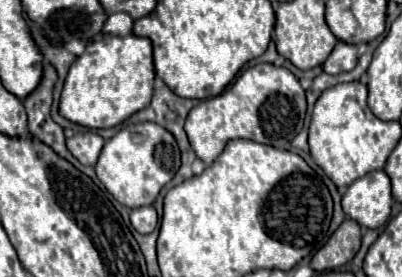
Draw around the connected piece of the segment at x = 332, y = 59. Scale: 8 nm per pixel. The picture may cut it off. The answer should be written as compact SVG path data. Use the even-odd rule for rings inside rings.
M338 42L334 46L334 50L330 52L330 56L326 58L326 62L322 64L322 70L326 74L340 74L340 72L348 72L356 66L358 56L356 56L356 46L346 44L346 42Z

